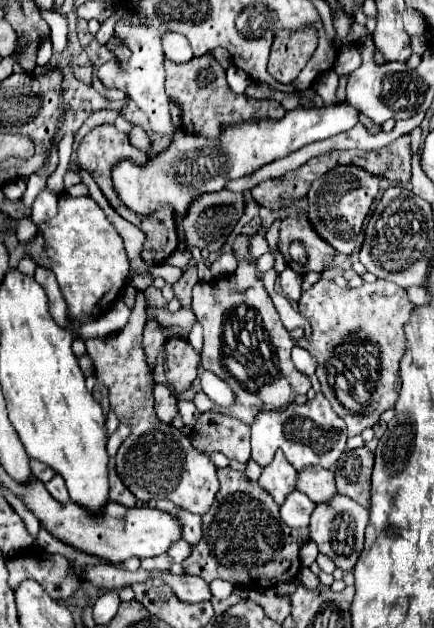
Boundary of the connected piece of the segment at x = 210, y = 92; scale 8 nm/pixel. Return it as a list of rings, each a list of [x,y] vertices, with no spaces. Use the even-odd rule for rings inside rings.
[[[210,53],[202,57],[192,57],[186,63],[174,63],[165,59],[164,66],[166,95],[170,95],[180,105],[182,109],[180,127],[190,135],[200,135],[216,141],[222,135],[222,129],[228,127],[230,123],[238,123],[238,121],[246,123],[246,121],[260,121],[260,119],[278,121],[286,115],[284,107],[274,99],[254,99],[246,95],[234,95],[226,83],[224,69]]]

